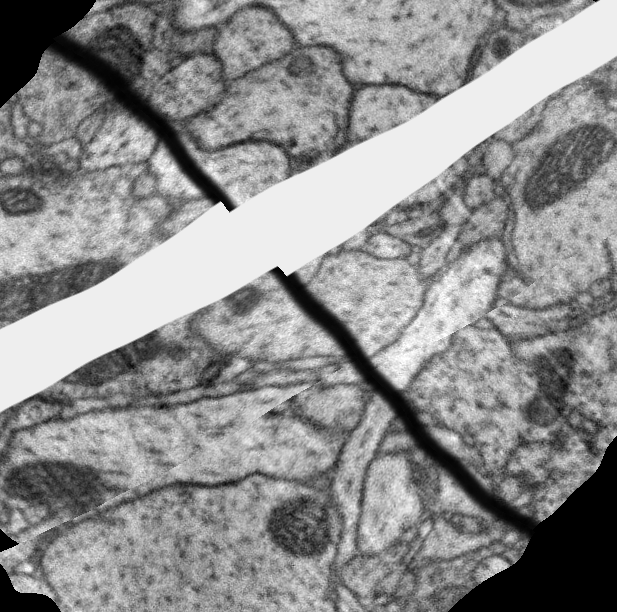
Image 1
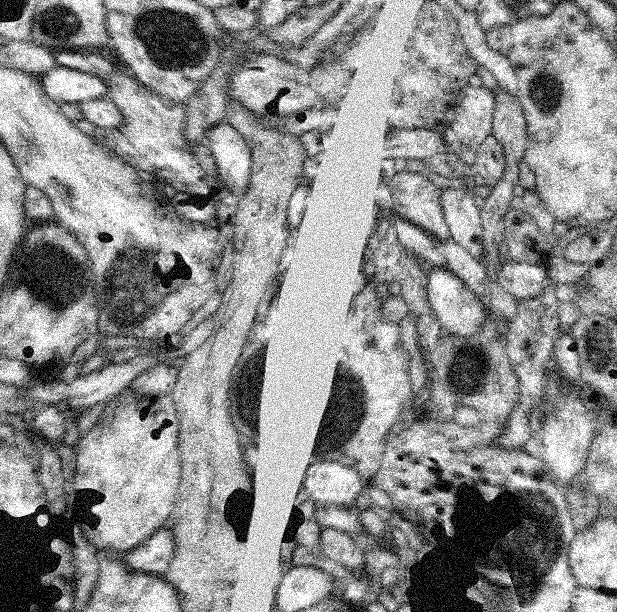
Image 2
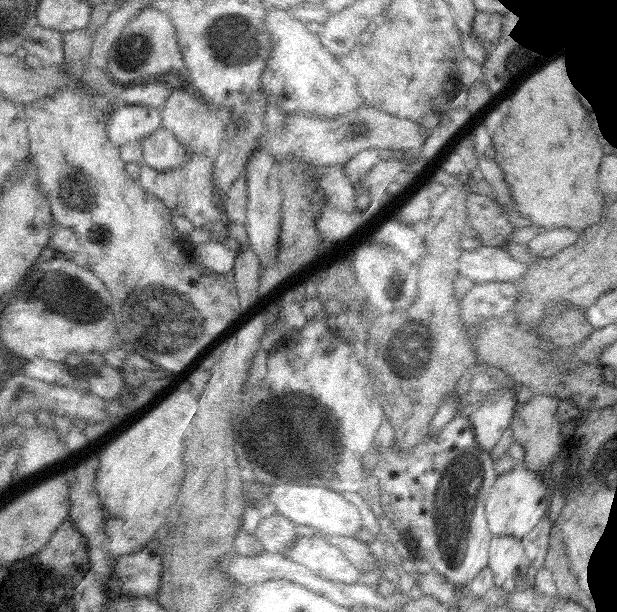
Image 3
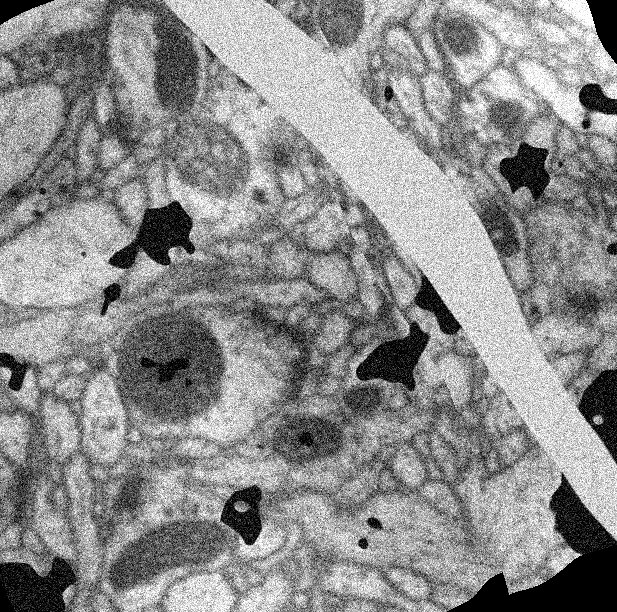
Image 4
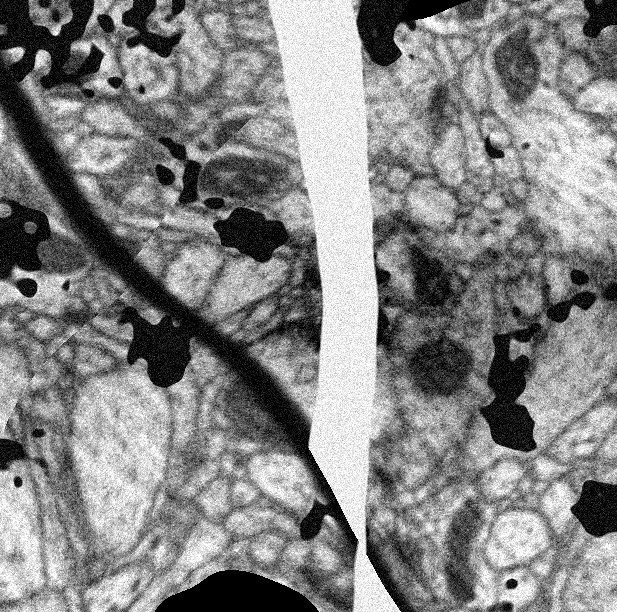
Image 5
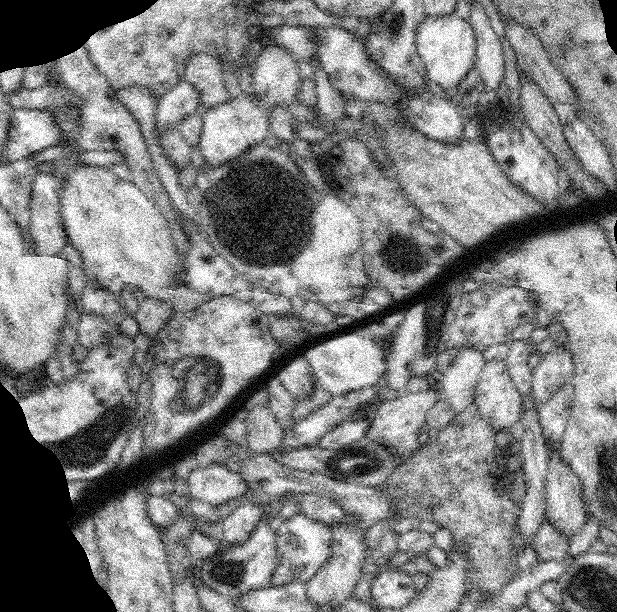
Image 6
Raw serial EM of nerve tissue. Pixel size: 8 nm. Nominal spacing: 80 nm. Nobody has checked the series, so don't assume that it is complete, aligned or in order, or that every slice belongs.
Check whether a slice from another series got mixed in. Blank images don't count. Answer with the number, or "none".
1

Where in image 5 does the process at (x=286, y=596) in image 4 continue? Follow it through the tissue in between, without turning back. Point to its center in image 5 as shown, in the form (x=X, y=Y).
(x=558, y=500)

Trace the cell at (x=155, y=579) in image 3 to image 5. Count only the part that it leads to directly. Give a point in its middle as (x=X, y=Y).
(x=109, y=598)

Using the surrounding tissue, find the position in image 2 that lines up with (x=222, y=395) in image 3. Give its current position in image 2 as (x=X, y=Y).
(x=218, y=350)

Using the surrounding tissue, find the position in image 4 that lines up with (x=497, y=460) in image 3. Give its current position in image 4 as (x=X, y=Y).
(x=238, y=566)

